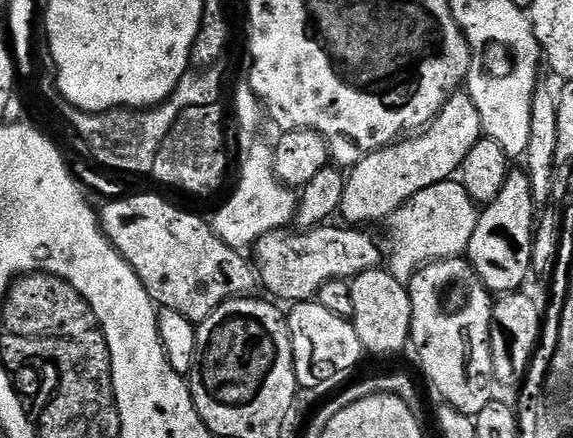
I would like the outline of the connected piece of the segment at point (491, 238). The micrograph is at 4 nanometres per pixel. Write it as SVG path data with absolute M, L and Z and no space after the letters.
M511 168L504 179L500 195L491 205L478 214L476 231L472 231L472 243L468 260L487 289L494 295L505 295L523 288L526 276L532 273L533 247L536 230L536 206L530 177L521 168Z

